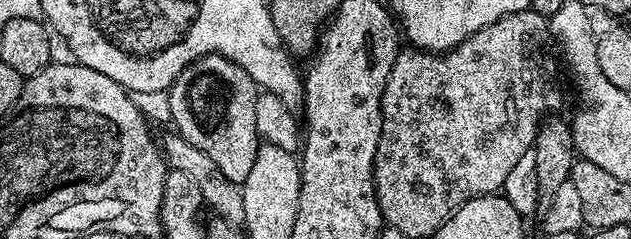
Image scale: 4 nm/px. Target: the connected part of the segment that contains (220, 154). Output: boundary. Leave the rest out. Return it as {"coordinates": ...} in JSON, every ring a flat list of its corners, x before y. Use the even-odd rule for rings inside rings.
{"coordinates":[[213,54,192,61,168,89,170,116,178,127,177,135,204,150,220,166,224,178,239,186,252,174,252,162,258,160,256,98,259,94,258,85,239,64]]}

